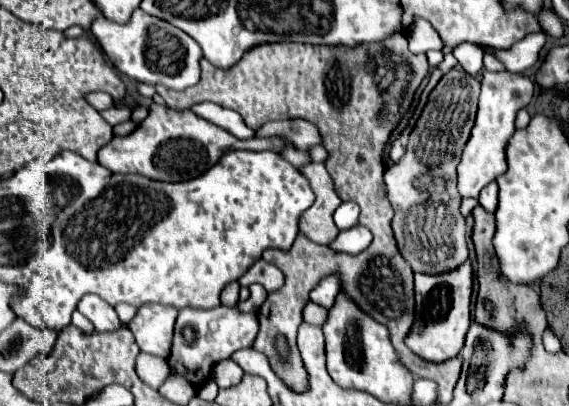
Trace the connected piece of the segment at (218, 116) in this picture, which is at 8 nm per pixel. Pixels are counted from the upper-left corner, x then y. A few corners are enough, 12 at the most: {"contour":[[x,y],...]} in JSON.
{"contour":[[215,103],[194,105],[199,117],[223,127],[239,139],[255,131],[245,125],[237,112]]}

